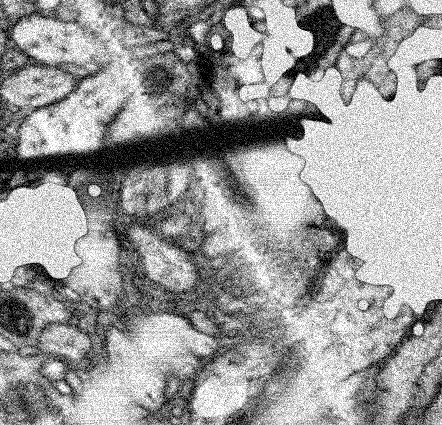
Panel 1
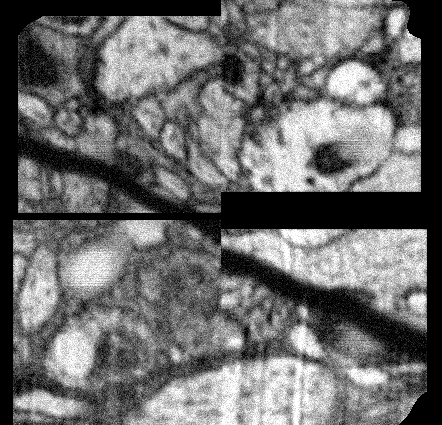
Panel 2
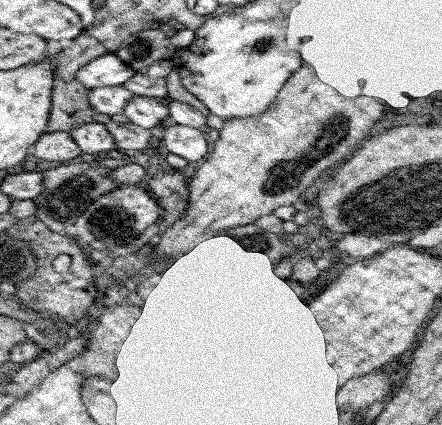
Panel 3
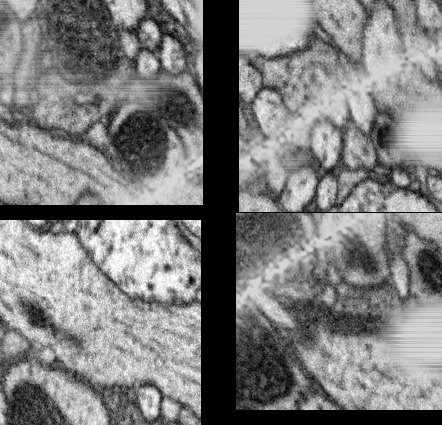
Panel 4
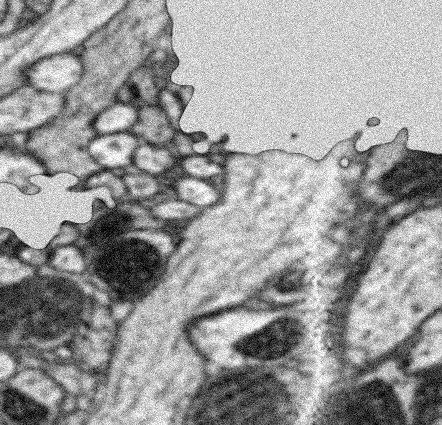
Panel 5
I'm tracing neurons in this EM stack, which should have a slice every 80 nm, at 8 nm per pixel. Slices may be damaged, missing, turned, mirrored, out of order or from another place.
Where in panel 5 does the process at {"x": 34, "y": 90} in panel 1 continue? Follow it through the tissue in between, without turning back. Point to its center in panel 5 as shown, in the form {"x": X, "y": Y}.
{"x": 26, "y": 110}

